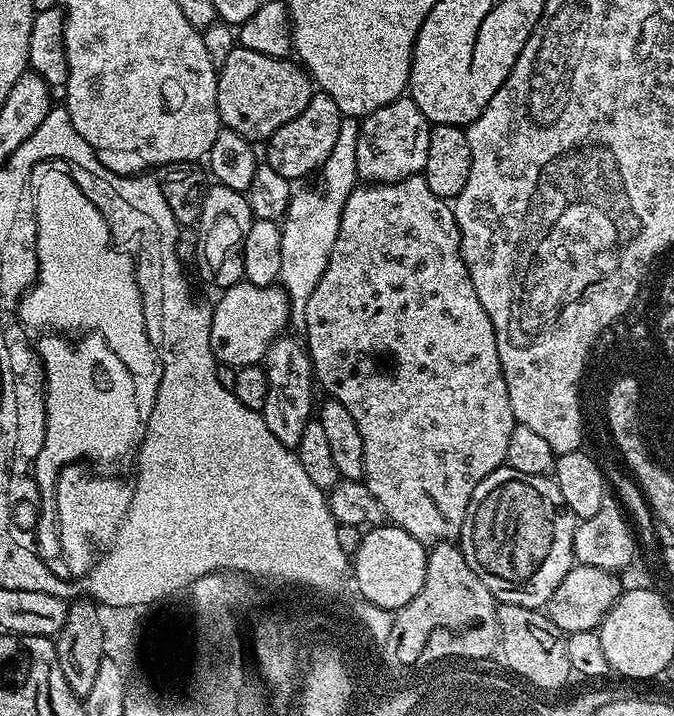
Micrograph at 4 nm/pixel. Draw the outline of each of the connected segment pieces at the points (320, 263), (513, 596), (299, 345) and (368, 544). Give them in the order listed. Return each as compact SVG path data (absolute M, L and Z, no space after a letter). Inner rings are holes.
M341 115L334 150L330 150L330 158L326 158L324 165L318 169L320 181L313 188L293 191L288 209L282 217L282 270L278 284L288 296L288 319L291 331L296 334L303 333L306 305L310 303L318 282L322 282L322 274L326 274L326 262L330 262L330 250L334 250L334 238L338 236L346 198L350 198L350 194L358 187L356 167L359 133L360 120L354 116Z
M501 466L482 478L482 482L478 482L470 498L470 506L466 506L466 522L462 522L458 543L464 551L466 562L470 562L470 570L482 578L482 586L490 590L497 602L543 609L554 590L558 590L558 582L566 578L573 566L572 539L577 523L555 479L522 474L519 470Z
M281 334L265 354L262 367L268 379L266 406L262 413L266 426L270 426L270 434L274 434L282 446L299 449L302 430L306 430L308 421L314 416L314 373L305 341L292 334Z
M372 526L360 537L354 557L354 584L367 603L395 613L405 608L426 582L428 548L406 530L395 526Z

